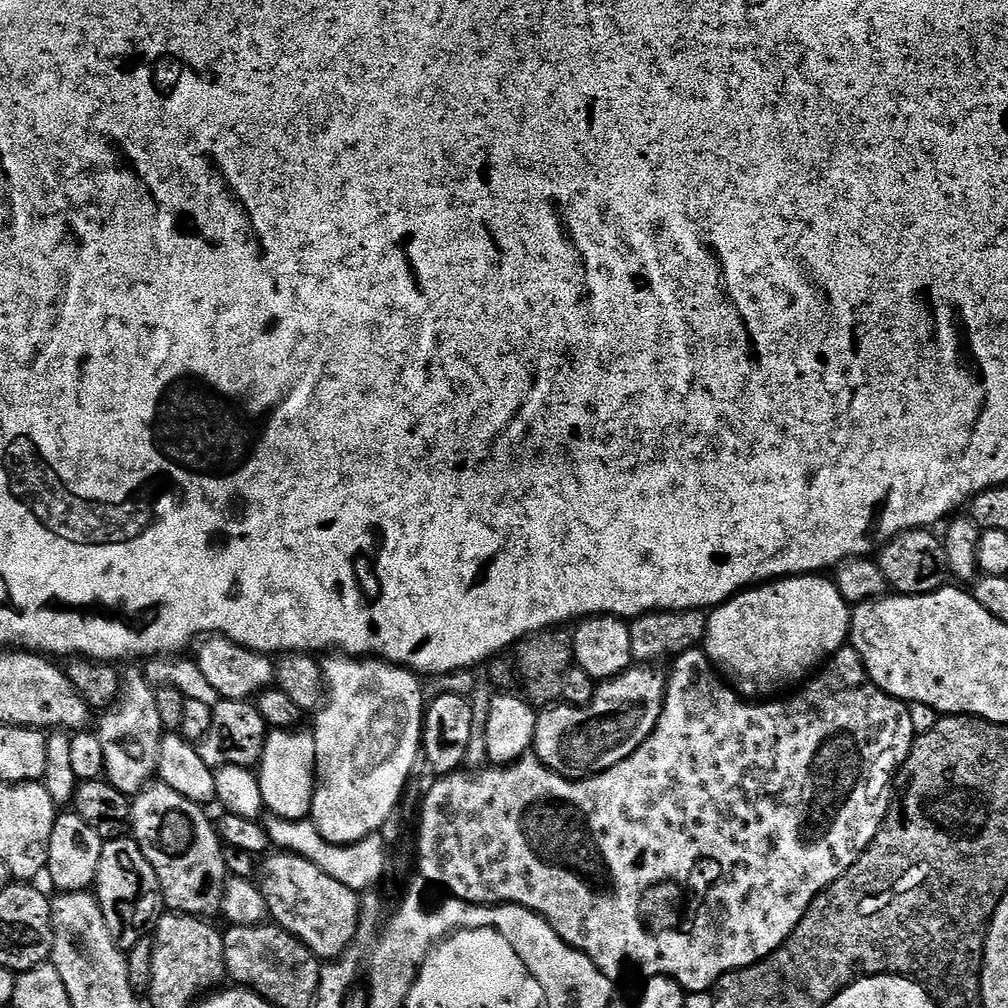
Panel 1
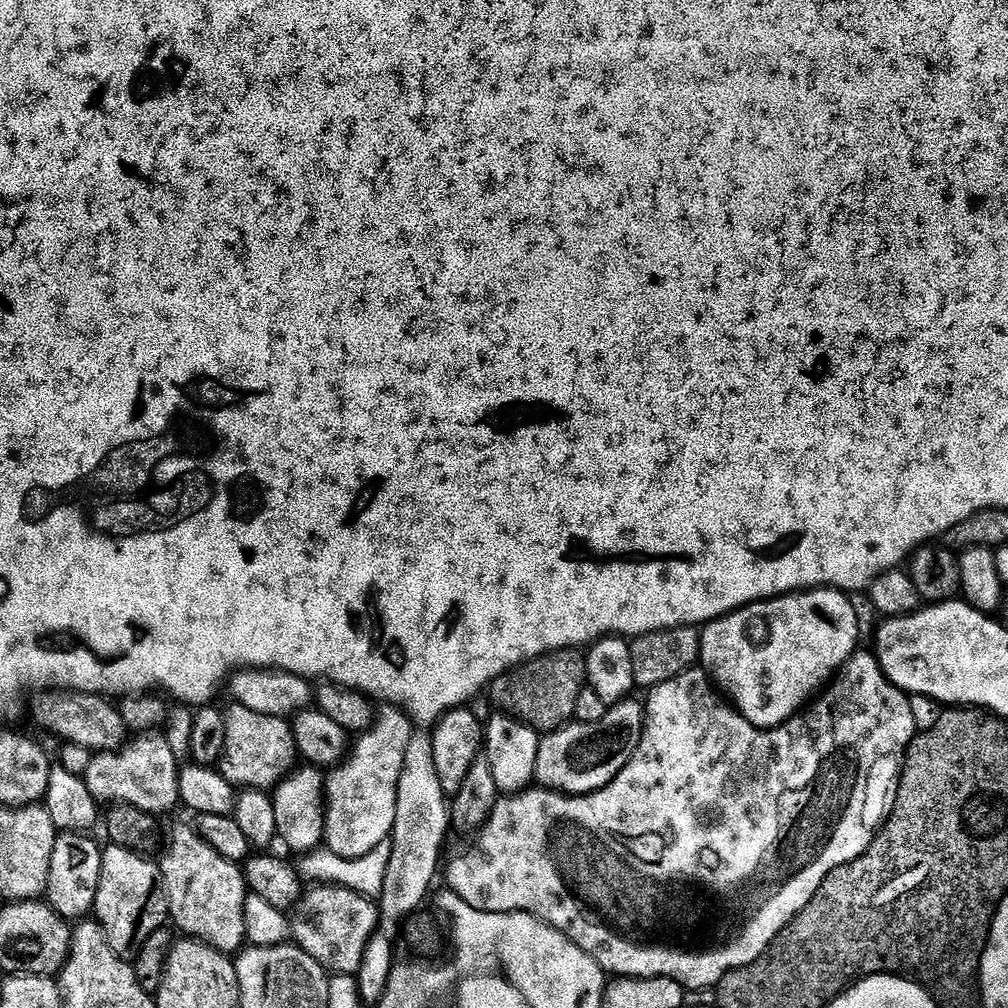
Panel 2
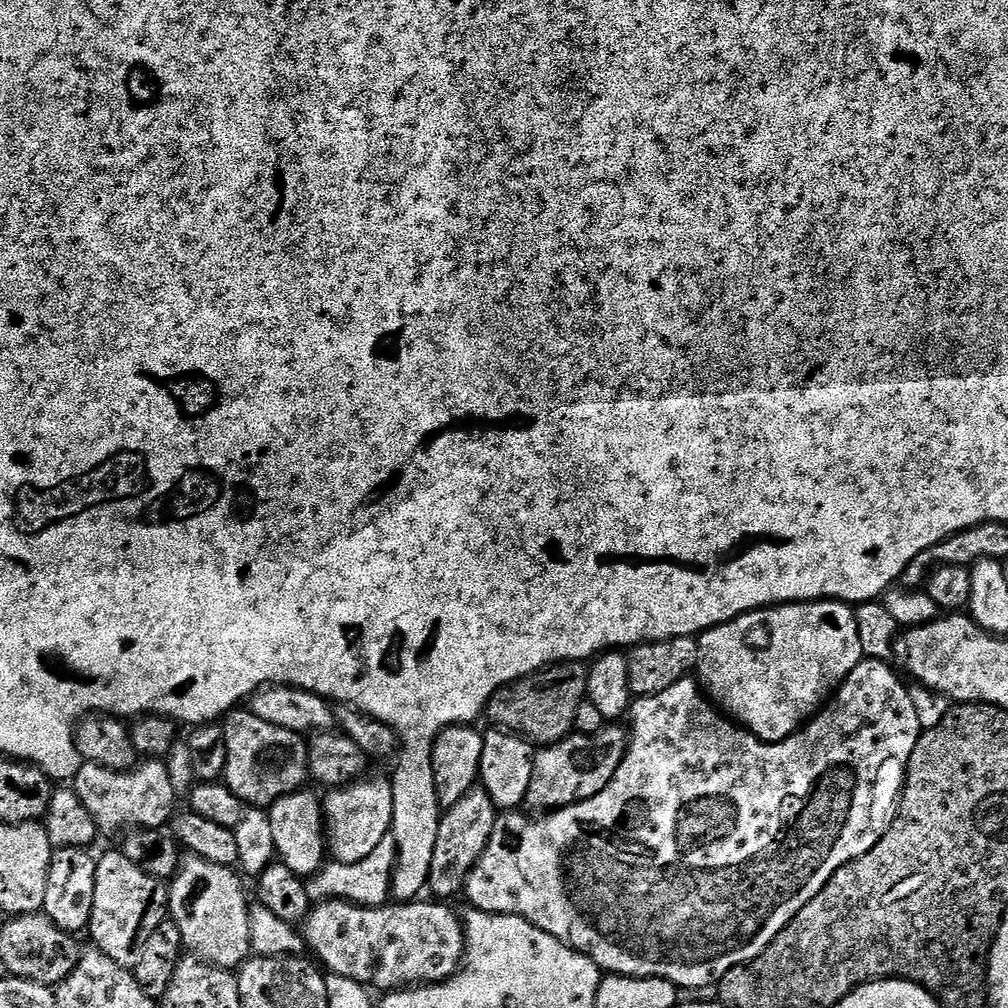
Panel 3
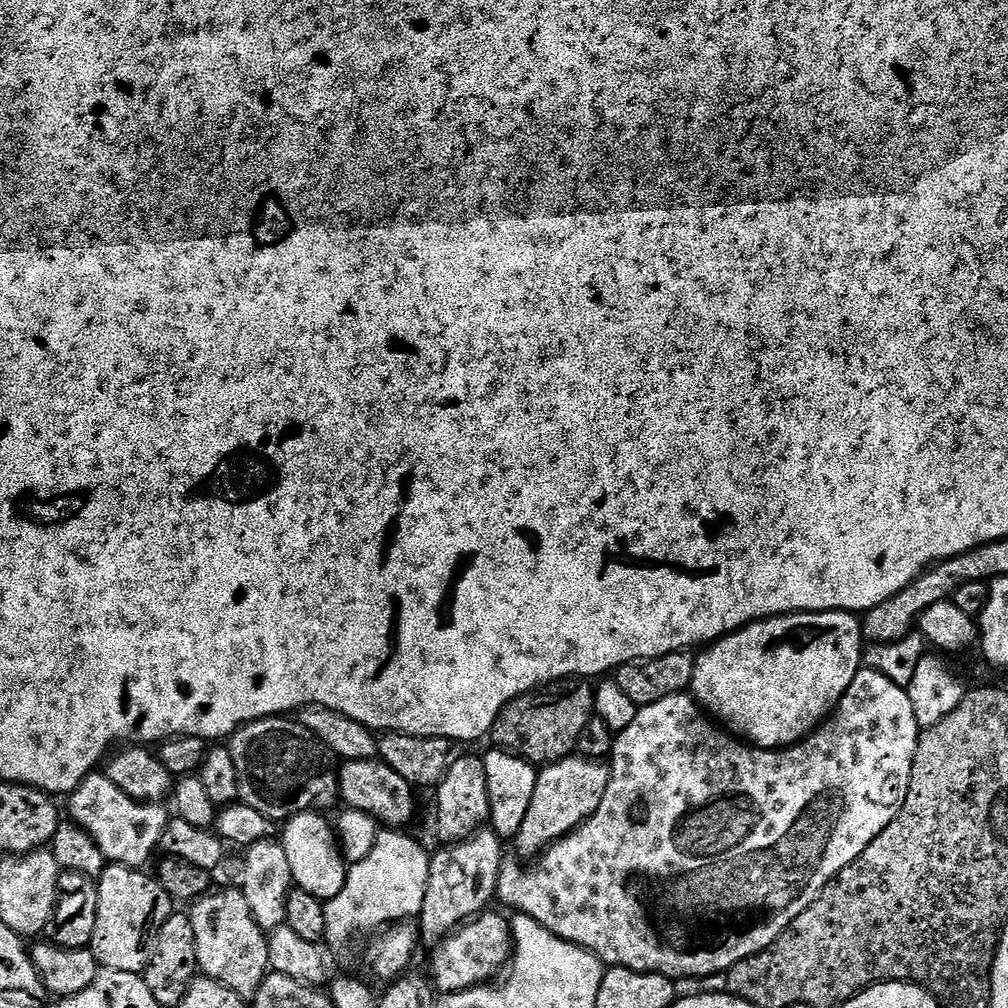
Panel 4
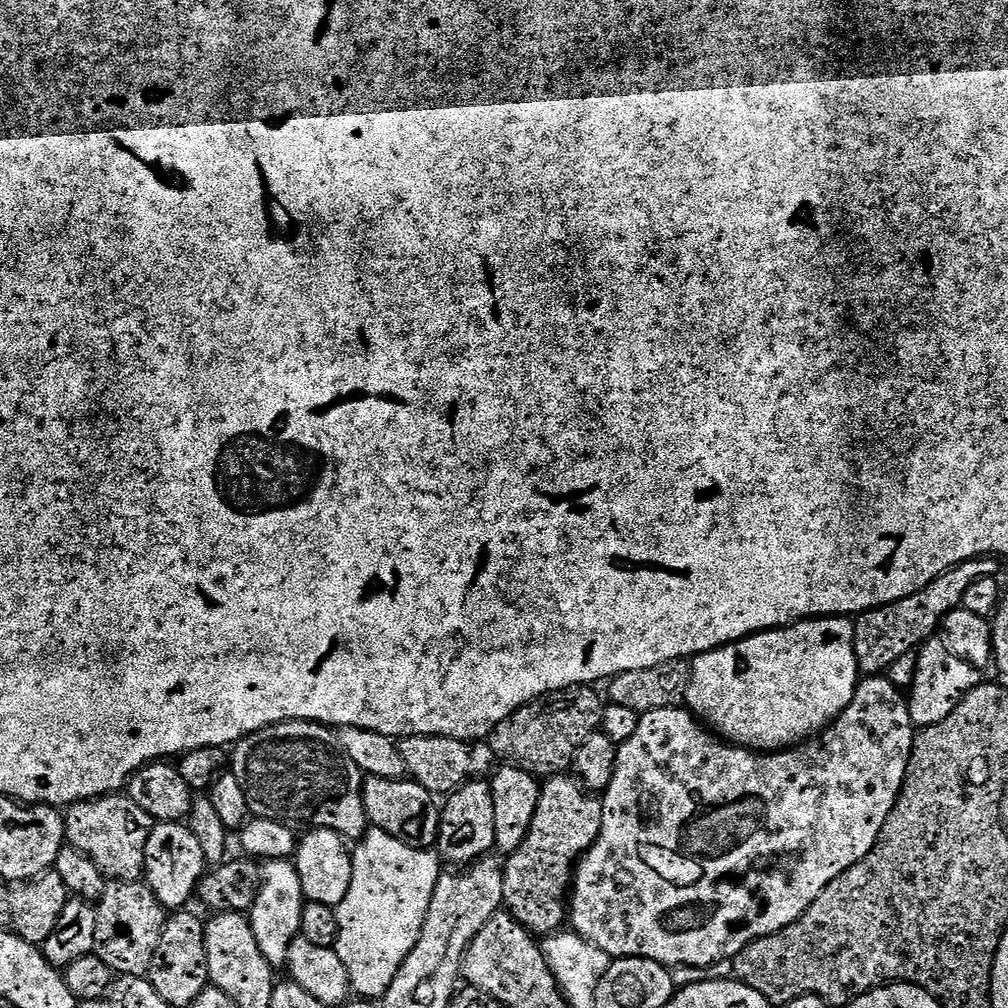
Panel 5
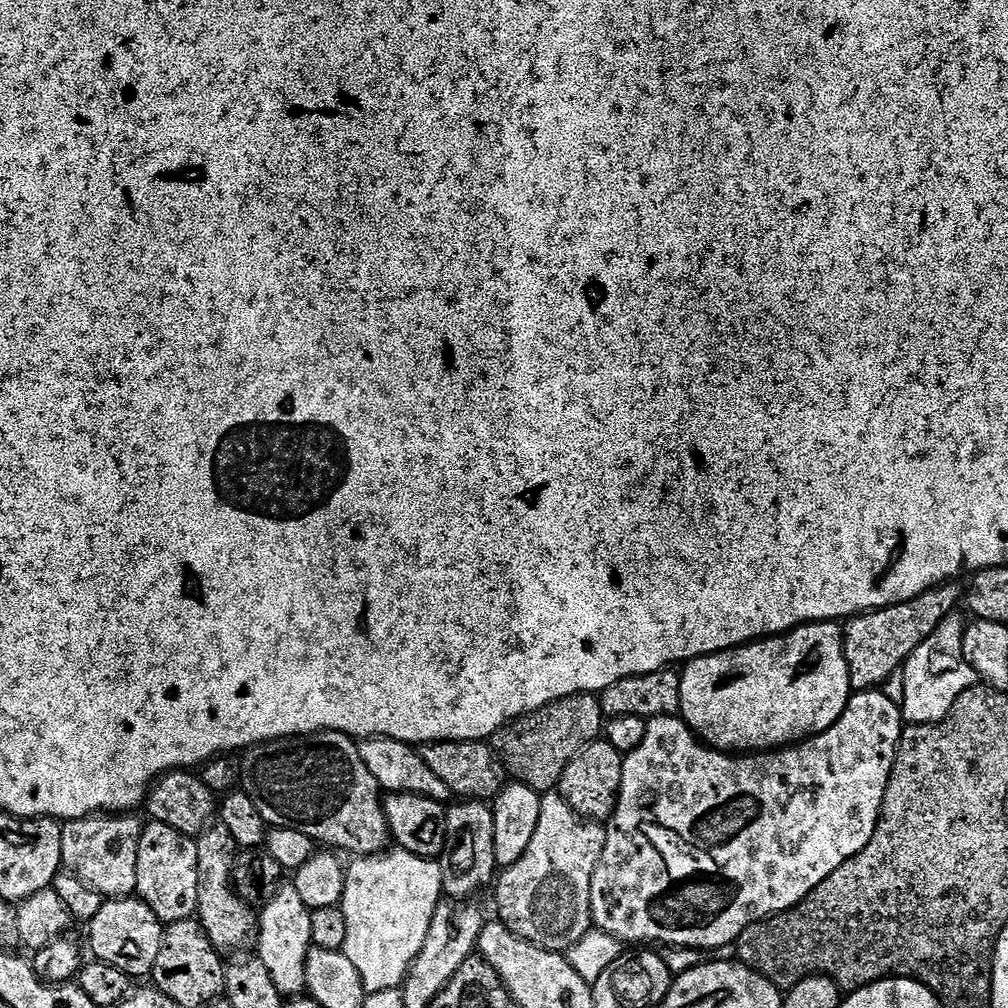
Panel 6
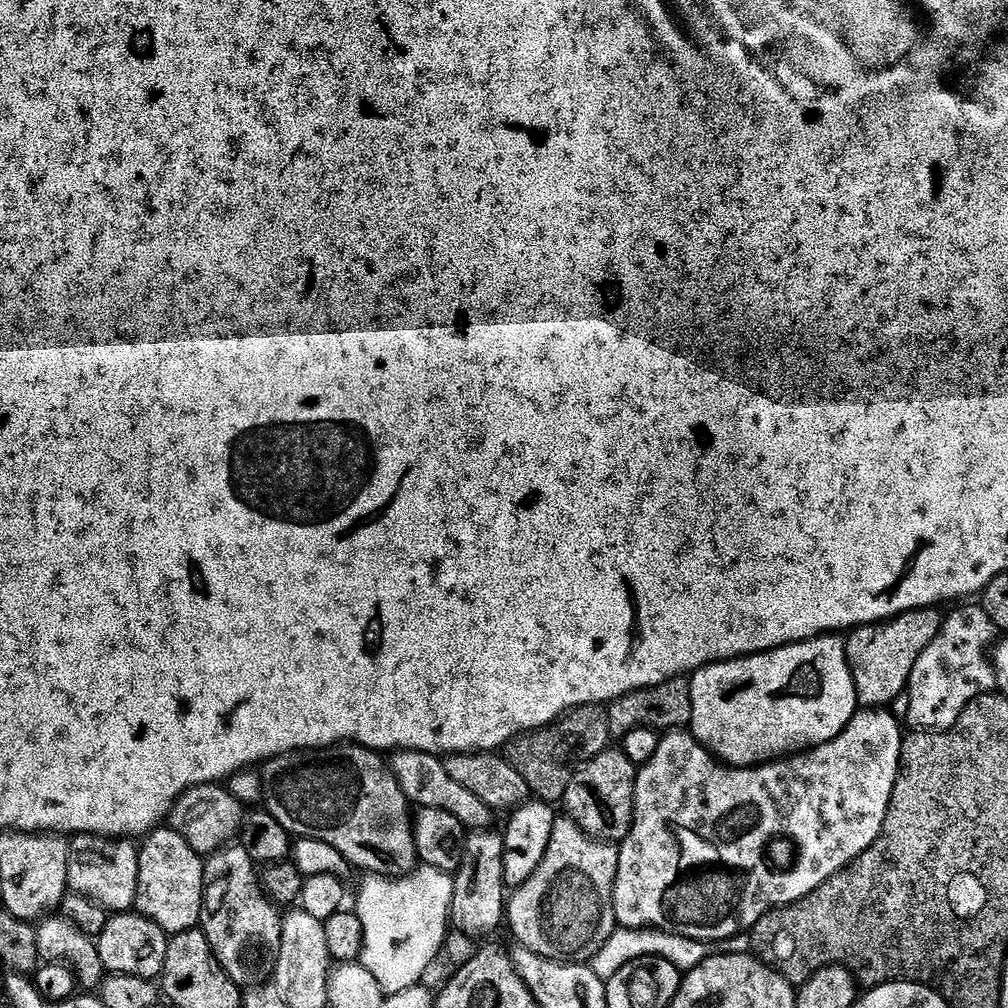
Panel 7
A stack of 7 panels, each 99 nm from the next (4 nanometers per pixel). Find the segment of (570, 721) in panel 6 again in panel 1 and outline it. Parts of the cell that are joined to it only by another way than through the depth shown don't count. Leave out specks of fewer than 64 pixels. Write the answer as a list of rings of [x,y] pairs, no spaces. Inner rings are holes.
[[[545,630],[525,636],[495,657],[487,665],[487,679],[493,689],[517,696],[533,708],[543,710],[555,705],[563,697],[562,682],[566,682],[566,674],[573,664],[571,635],[567,631],[564,633],[564,630]]]

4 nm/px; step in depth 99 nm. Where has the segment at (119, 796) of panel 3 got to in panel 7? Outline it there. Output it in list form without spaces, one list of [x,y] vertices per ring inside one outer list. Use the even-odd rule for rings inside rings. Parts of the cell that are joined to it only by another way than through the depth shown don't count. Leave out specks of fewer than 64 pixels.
[[[96,838],[85,848],[68,853],[68,887],[77,896],[84,896],[109,914],[132,912],[138,890],[137,845],[132,842],[111,842]]]

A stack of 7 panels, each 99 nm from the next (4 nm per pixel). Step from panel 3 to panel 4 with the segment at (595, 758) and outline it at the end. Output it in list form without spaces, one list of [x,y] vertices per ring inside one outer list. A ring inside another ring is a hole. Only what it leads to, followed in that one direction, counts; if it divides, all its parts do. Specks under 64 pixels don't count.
[[[573,754],[565,760],[545,764],[539,769],[534,786],[534,796],[530,798],[530,810],[514,838],[514,845],[524,858],[535,858],[561,840],[563,836],[580,827],[598,810],[606,794],[610,768],[607,763],[589,760],[586,756]],[[524,855],[524,856],[523,856]]]

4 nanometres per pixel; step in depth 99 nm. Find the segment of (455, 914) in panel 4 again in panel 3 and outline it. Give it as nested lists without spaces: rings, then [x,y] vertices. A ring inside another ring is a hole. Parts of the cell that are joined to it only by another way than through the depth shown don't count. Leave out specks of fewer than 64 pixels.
[[[482,786],[471,788],[453,808],[447,809],[441,815],[438,842],[434,842],[434,862],[430,862],[428,875],[428,888],[433,892],[433,897],[448,902],[451,901],[451,896],[459,897],[463,893],[468,875],[482,858],[490,842],[490,834],[494,834],[497,815],[496,803]]]

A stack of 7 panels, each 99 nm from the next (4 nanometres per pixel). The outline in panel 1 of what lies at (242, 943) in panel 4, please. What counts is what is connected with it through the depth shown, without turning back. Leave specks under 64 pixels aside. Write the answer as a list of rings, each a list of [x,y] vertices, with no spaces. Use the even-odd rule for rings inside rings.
[[[156,782],[139,792],[131,801],[132,818],[130,836],[136,845],[146,854],[146,862],[154,866],[154,874],[158,874],[160,893],[164,895],[164,907],[176,914],[212,918],[220,912],[220,903],[224,897],[224,882],[229,873],[223,861],[223,850],[220,834],[215,823],[210,819],[203,807],[190,798],[182,798],[178,790],[170,790],[170,786]]]

